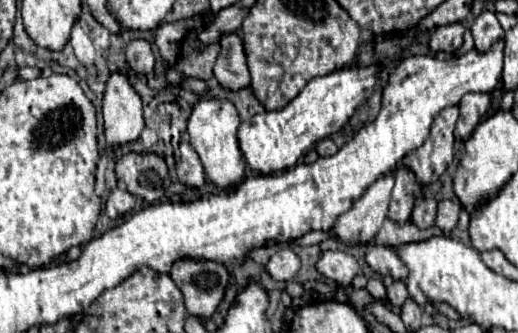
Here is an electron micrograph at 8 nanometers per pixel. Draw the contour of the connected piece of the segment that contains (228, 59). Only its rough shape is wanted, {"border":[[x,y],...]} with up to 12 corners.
{"border":[[236,33],[220,39],[214,77],[230,91],[250,85],[242,41]]}

